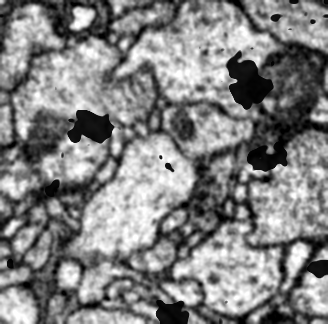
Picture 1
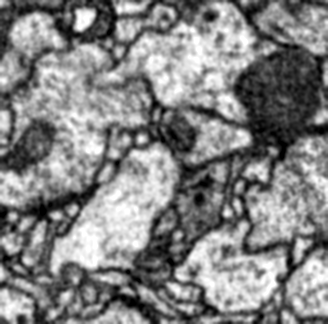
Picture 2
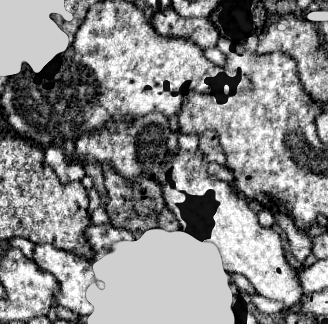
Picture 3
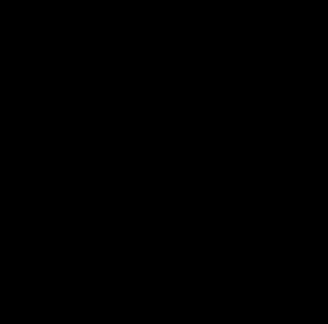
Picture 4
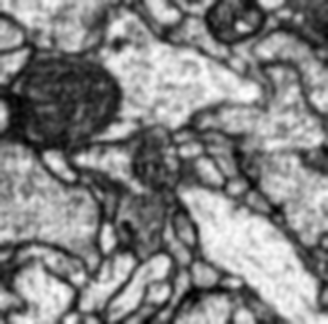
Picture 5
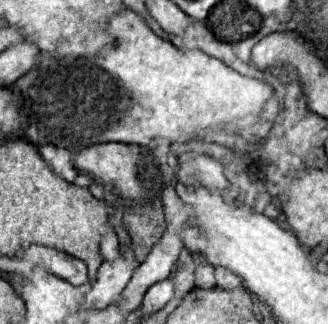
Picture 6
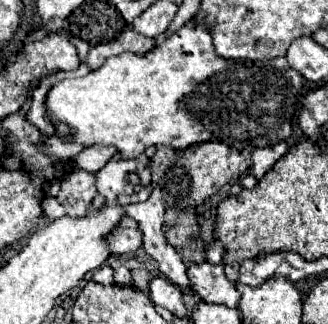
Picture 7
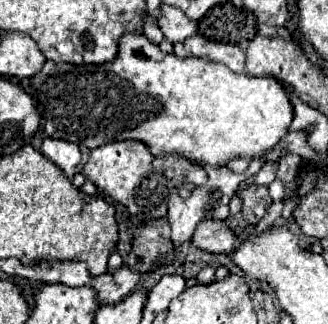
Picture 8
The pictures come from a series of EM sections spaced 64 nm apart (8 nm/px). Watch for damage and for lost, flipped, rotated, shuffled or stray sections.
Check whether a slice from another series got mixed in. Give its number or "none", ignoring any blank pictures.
none

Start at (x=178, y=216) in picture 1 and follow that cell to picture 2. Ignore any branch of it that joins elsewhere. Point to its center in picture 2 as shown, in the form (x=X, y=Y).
(x=163, y=226)

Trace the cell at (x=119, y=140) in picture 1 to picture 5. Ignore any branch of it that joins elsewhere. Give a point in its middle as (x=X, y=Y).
(x=226, y=160)

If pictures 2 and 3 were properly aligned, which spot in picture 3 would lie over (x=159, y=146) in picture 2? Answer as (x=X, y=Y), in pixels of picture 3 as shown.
(x=168, y=146)

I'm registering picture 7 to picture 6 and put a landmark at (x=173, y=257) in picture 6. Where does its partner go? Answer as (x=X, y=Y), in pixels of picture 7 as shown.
(x=154, y=257)

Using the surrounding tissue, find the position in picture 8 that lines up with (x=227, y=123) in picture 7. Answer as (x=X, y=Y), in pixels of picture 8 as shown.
(x=100, y=123)

